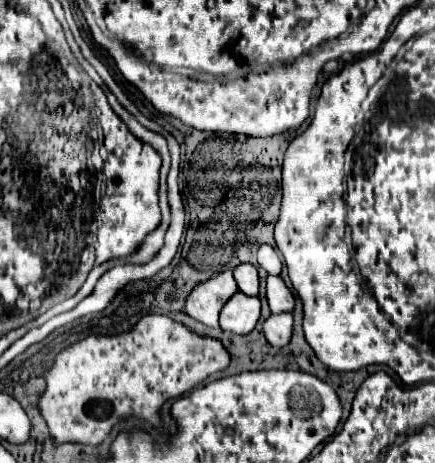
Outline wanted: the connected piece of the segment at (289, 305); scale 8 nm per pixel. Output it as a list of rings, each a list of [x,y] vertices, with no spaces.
[[[267,276],[267,302],[273,314],[291,312],[295,306],[295,298],[291,290],[279,276]]]

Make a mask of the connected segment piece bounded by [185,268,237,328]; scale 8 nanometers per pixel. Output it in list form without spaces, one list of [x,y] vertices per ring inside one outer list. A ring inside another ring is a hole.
[[[225,268],[215,278],[199,282],[187,296],[185,312],[203,322],[205,326],[219,326],[219,310],[223,308],[225,300],[229,300],[237,292],[237,284],[233,280],[231,268]]]

